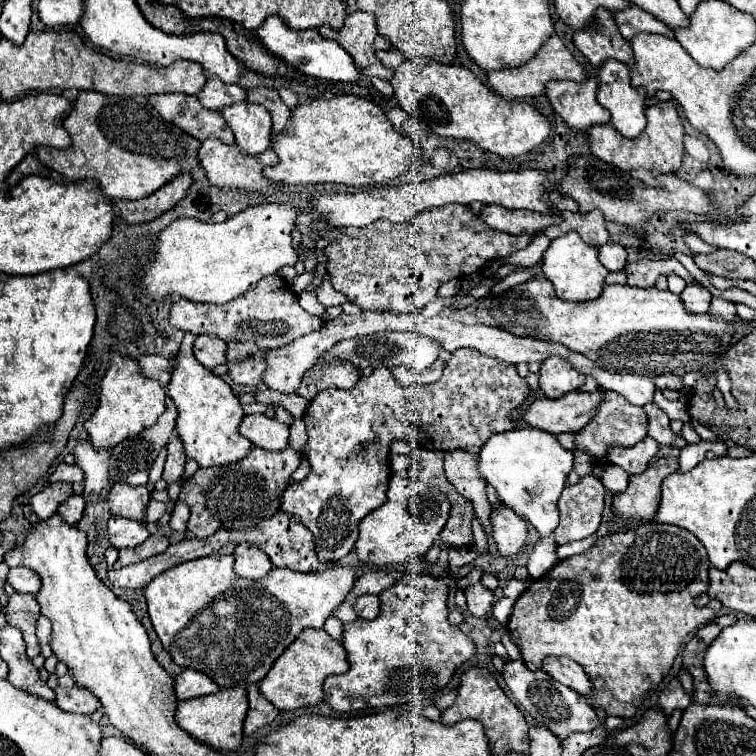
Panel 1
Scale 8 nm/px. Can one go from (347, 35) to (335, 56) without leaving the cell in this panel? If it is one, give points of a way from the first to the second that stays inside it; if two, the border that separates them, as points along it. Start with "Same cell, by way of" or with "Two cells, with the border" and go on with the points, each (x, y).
Two cells, with the border (335, 38), (336, 42), (352, 57), (361, 76)

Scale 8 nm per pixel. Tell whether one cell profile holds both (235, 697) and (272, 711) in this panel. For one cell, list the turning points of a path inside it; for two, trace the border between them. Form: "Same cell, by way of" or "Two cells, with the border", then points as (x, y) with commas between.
Two cells, with the border (245, 735), (243, 733), (243, 725), (249, 708), (249, 700), (247, 697), (247, 685)

